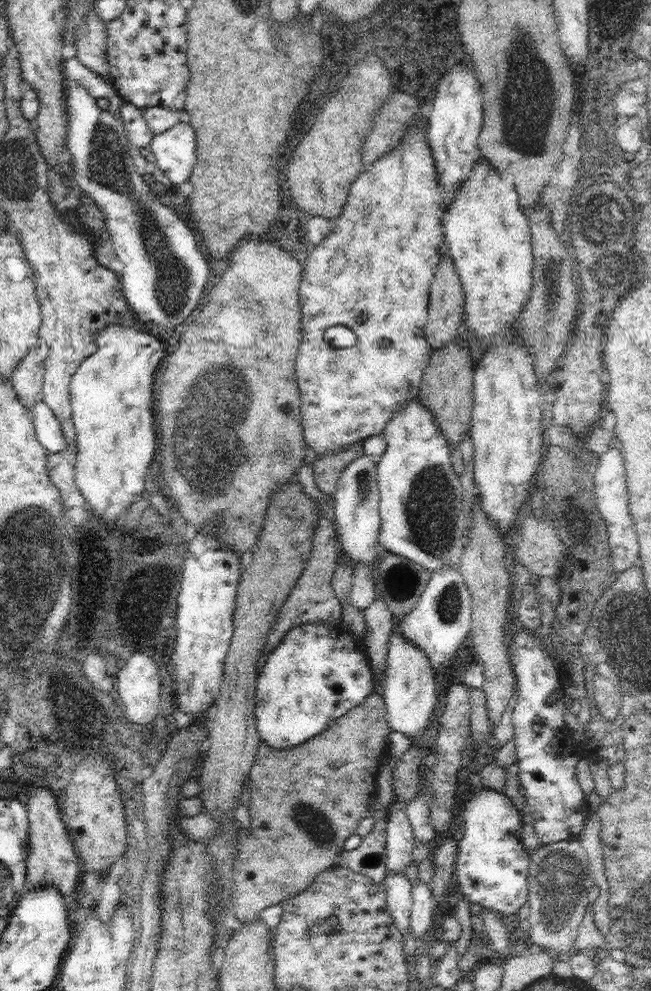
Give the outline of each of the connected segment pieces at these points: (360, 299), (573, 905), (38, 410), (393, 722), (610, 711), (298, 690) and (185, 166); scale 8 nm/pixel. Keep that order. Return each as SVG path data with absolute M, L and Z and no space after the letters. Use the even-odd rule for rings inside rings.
M427 111L424 116L419 116L416 123L412 123L406 131L404 131L403 140L394 146L394 149L382 157L371 162L370 165L364 165L364 171L360 172L356 181L350 185L346 204L343 206L343 212L332 222L333 229L320 241L318 245L310 247L306 265L303 266L303 276L300 280L300 305L302 305L302 342L298 350L296 360L296 381L300 387L301 415L302 427L304 427L304 440L306 444L314 449L317 455L320 453L334 453L340 449L348 449L350 445L362 443L368 436L380 435L386 427L386 423L396 415L398 409L404 407L406 401L412 401L419 396L422 376L424 369L429 366L430 357L432 356L432 345L426 339L426 331L424 324L428 319L428 302L429 288L434 271L438 266L441 255L438 250L441 249L440 242L445 240L445 228L448 226L445 215L448 207L444 205L442 199L442 189L440 189L440 181L438 181L438 173L434 167L434 157L428 143L427 128L429 127L429 119ZM360 313L366 313L368 318L365 321L358 320ZM328 326L348 326L348 328L356 328L354 333L356 336L356 344L351 348L334 348L324 344L324 332ZM383 340L387 340L389 345L383 347Z
M579 840L543 844L530 854L528 890L532 924L532 948L552 950L557 958L568 958L573 953L580 923L586 914L588 892L596 885L590 870L588 855Z
M42 401L32 408L31 413L35 435L46 452L50 455L66 450L66 437L62 425L54 416L52 409Z
M393 632L388 639L388 655L386 655L386 674L384 681L383 702L388 713L388 723L392 731L402 732L408 736L412 746L419 742L422 730L430 722L434 712L434 704L438 701L434 684L434 669L430 665L428 653L422 651L414 641L410 641L404 633Z
M598 662L594 668L593 686L596 688L592 695L596 706L602 716L614 724L613 720L622 708L622 686L620 686L620 678L616 676L608 662Z
M300 624L292 628L261 662L255 694L255 714L261 741L274 749L301 745L332 726L337 718L346 715L352 708L362 705L374 687L368 662L364 644L342 628L342 624L336 627Z
M180 122L160 135L154 135L149 145L155 163L176 185L189 180L197 161L196 131L190 123Z

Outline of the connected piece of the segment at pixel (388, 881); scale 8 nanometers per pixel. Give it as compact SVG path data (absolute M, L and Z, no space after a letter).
M388 873L383 880L386 886L388 910L402 936L411 931L410 911L412 894L410 880L404 873Z

